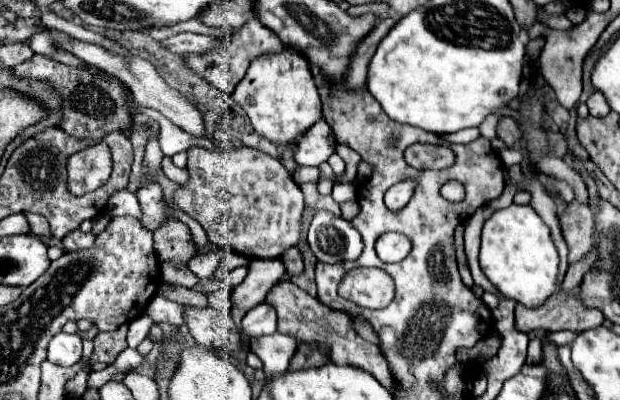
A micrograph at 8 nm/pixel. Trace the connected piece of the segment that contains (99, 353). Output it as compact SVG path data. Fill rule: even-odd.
M127 324L119 326L113 332L99 332L95 336L95 348L93 348L93 354L89 358L89 364L93 364L93 362L113 364L117 354L127 348L125 336L127 336Z

